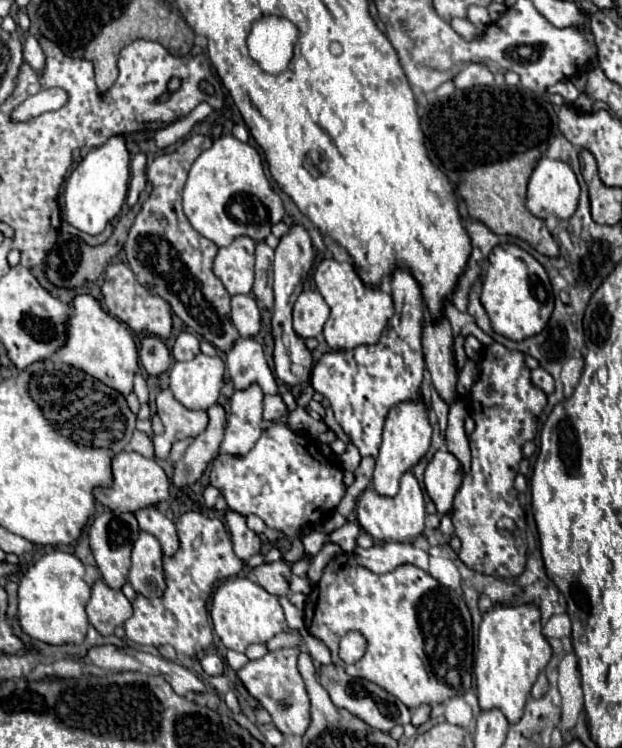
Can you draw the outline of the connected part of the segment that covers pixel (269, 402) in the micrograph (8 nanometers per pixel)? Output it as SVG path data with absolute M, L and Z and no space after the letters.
M264 395L264 419L266 421L278 421L286 413L288 413L288 407L280 395Z

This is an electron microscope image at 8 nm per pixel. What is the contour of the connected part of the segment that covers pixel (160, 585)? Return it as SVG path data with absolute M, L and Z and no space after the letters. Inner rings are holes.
M146 531L140 533L132 547L132 567L128 573L136 593L144 597L160 597L166 589L162 573L162 547L158 539Z

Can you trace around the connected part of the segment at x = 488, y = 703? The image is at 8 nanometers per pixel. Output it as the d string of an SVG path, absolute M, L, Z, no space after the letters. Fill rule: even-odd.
M494 603L492 609L482 615L478 633L478 655L474 673L480 707L498 707L506 715L508 723L516 723L522 717L522 709L536 677L548 665L550 657L552 647L546 637L542 637L540 613L538 609L534 609L534 605Z

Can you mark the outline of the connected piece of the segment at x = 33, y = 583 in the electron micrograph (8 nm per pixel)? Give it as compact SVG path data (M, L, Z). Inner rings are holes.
M54 549L40 557L20 579L18 613L24 633L48 645L82 643L88 629L86 601L90 599L90 585L84 581L84 563L66 551Z

